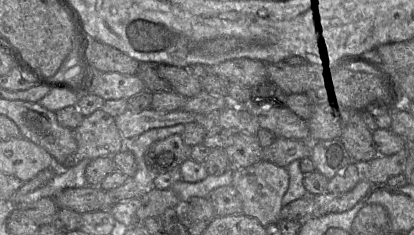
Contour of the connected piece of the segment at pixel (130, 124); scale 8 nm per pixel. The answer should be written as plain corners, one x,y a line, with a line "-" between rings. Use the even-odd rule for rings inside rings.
150,108
141,112
126,110
114,118
121,135
128,142
152,129
195,123
196,114
183,109
161,112

